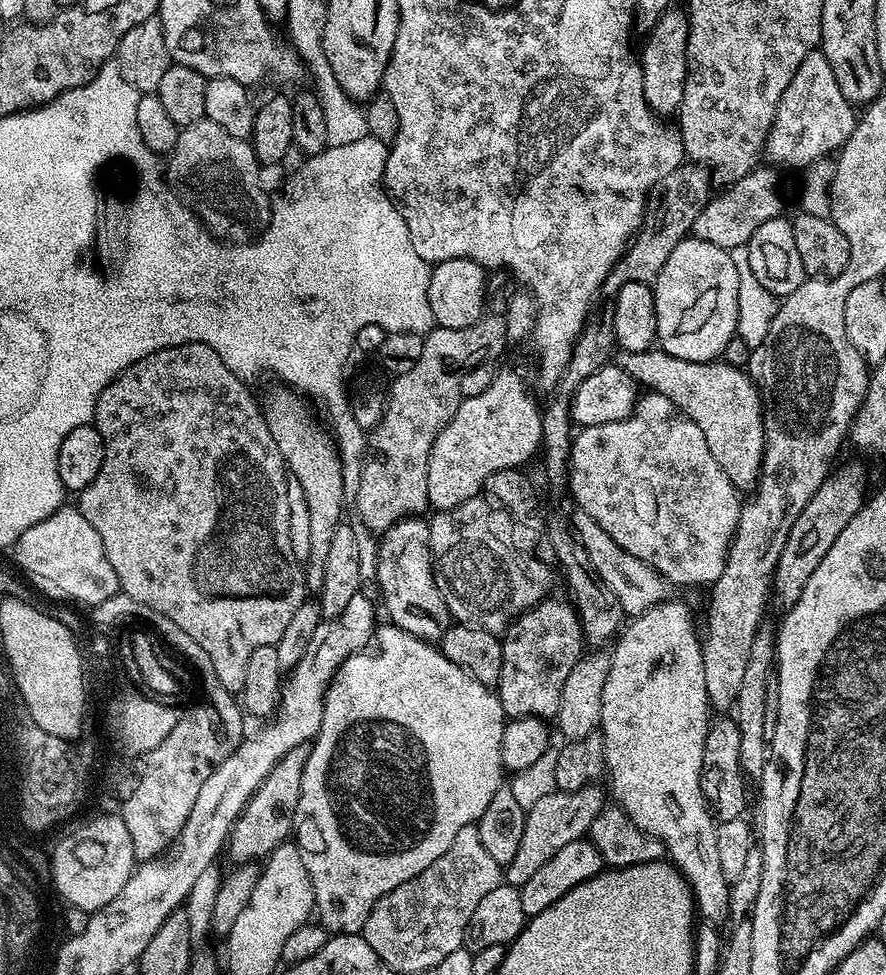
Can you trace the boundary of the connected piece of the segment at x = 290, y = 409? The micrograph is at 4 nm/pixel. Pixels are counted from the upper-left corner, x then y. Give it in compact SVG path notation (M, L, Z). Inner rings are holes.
M280 392L272 395L263 405L264 420L274 440L274 446L282 454L287 471L298 478L306 494L306 503L310 512L310 554L303 565L304 586L309 593L319 593L324 581L326 558L330 555L330 541L334 530L342 523L340 516L344 512L344 466L340 462L340 453L336 441L322 428L314 418L307 399L299 393Z

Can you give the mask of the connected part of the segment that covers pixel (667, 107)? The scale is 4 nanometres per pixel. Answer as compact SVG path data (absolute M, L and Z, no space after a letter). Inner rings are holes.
M673 6L658 18L652 28L647 29L648 41L644 53L639 53L640 66L644 70L644 93L646 102L657 114L675 113L684 97L684 83L688 73L688 14Z

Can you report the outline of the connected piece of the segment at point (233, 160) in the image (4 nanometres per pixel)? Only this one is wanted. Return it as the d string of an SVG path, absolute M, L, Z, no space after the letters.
M207 118L180 129L180 137L166 160L166 179L205 228L224 242L252 242L272 218L272 201L260 185L261 165L251 143L234 138Z

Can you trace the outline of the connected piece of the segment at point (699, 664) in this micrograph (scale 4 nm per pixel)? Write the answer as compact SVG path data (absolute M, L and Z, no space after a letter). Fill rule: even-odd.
M669 598L661 604L656 604L650 610L646 610L638 617L635 617L619 633L618 639L615 641L614 647L611 649L612 665L610 666L610 674L606 678L606 690L602 692L602 718L600 719L600 727L598 729L601 736L604 737L604 766L606 769L607 779L612 779L612 792L610 788L610 796L612 796L617 805L623 808L626 815L631 818L643 832L650 832L652 835L660 839L664 844L667 855L670 857L671 863L679 868L680 872L688 880L692 886L692 895L694 904L697 909L700 908L705 912L704 916L709 921L720 922L720 919L726 916L728 909L728 898L730 881L723 876L722 865L718 856L718 838L716 837L717 821L714 819L713 813L710 811L710 805L704 799L704 788L700 785L700 775L702 774L702 758L704 757L704 747L706 746L706 734L710 727L710 719L708 720L708 712L710 713L710 705L708 702L708 691L706 690L706 674L704 673L704 654L702 651L702 640L696 636L696 628L692 625L692 614L687 606L680 600Z

